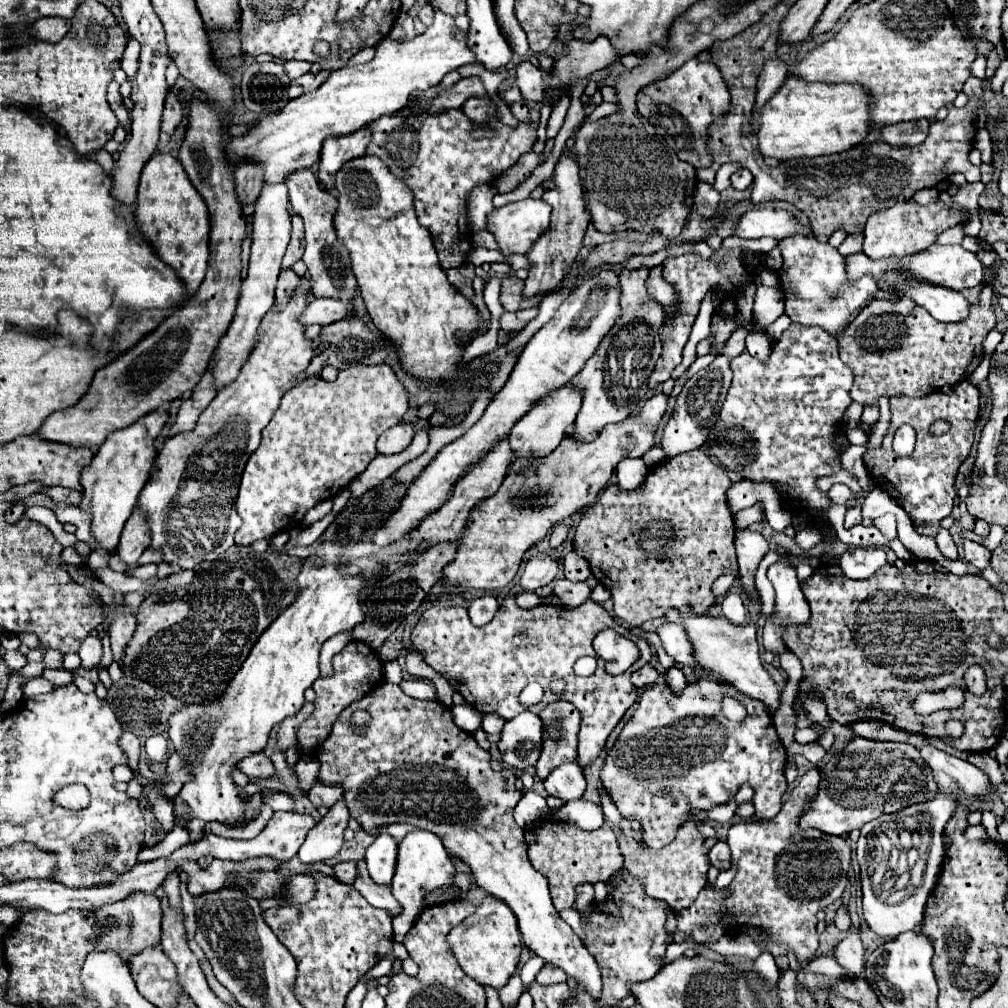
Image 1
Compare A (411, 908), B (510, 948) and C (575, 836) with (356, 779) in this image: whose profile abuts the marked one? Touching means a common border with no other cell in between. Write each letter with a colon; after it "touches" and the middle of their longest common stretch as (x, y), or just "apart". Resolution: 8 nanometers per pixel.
A: touches (440, 839)
B: touches (512, 913)
C: touches (539, 872)

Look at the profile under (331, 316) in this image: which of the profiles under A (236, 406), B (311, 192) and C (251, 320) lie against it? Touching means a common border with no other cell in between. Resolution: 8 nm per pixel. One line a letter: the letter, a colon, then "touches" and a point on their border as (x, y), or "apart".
A: touches (302, 311)
B: touches (338, 299)
C: apart

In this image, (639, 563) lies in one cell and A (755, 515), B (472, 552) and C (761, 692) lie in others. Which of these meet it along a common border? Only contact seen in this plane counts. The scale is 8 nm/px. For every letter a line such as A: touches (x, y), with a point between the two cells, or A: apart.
A: touches (734, 522)
B: touches (596, 498)
C: touches (674, 609)

